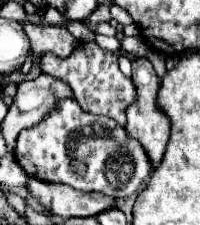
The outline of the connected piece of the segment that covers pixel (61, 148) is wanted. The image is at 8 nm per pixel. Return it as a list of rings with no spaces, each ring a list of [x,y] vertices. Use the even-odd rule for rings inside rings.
[[[64,99],[60,101],[60,105],[38,125],[34,125],[32,129],[24,129],[18,135],[18,143],[16,143],[16,159],[20,163],[20,167],[30,175],[36,177],[40,181],[48,181],[48,183],[64,183],[70,185],[78,191],[98,191],[110,197],[130,197],[132,193],[136,193],[140,189],[140,185],[144,181],[150,179],[152,173],[152,163],[148,161],[148,153],[144,151],[144,147],[126,135],[126,129],[122,125],[118,125],[114,119],[106,117],[106,115],[92,115],[80,109],[80,105],[76,105],[76,99]],[[74,163],[86,163],[88,171],[84,177],[78,177],[74,173]]]

